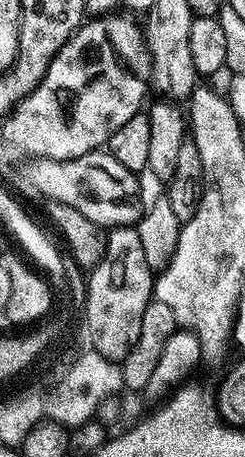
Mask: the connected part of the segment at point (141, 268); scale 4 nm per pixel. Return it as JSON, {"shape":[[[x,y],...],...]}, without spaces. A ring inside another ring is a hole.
{"shape":[[[113,227],[108,230],[106,255],[88,274],[89,285],[85,289],[85,321],[93,336],[93,346],[99,355],[114,363],[124,362],[135,347],[143,327],[143,315],[150,301],[154,300],[153,283],[155,270],[147,267],[147,255],[143,255],[143,243],[136,227]]]}

